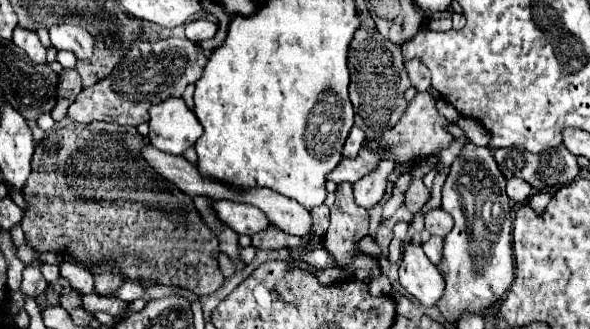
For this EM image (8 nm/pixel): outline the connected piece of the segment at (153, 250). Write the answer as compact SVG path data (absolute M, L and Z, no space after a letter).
M73 123L69 127L51 131L47 137L61 141L61 153L57 153L57 157L45 157L45 153L37 149L33 153L29 181L23 189L23 197L29 209L25 211L21 227L25 239L37 253L67 253L79 259L83 265L113 263L125 279L183 287L199 297L219 289L223 283L223 273L217 261L217 237L203 223L199 211L193 205L193 199L185 197L185 193L177 193L177 189L173 189L173 185L167 181L161 181L161 177L157 177L149 165L145 165L145 161L133 157L133 151L127 151L147 143L147 139L141 137L137 129L129 129L121 137L109 133L109 123Z

